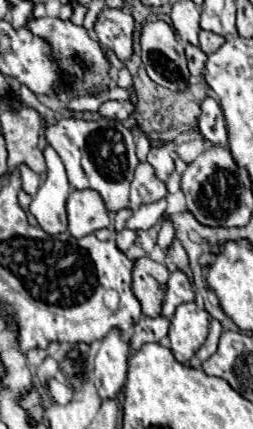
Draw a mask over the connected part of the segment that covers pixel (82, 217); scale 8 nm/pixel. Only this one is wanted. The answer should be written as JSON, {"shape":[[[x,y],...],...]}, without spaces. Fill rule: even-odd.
{"shape":[[[73,190],[67,198],[67,214],[69,232],[73,238],[81,238],[111,226],[109,212],[105,212],[105,204],[101,204],[97,192]]]}

